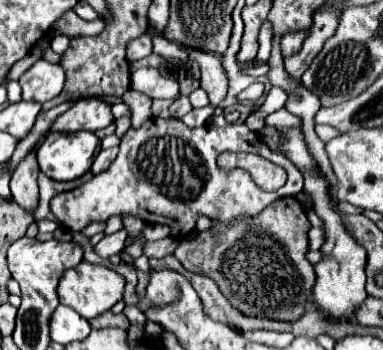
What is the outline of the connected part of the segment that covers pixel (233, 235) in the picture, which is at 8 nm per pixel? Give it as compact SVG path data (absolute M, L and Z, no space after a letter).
M289 196L287 200L277 200L267 206L253 222L245 222L245 226L233 226L233 230L221 230L217 222L213 226L213 232L179 242L173 256L183 268L215 280L223 296L229 298L231 306L243 316L281 322L299 320L307 310L315 284L313 266L305 258L311 224L303 204L295 196Z

